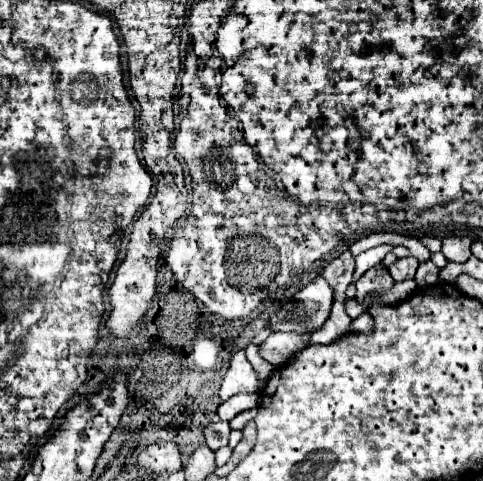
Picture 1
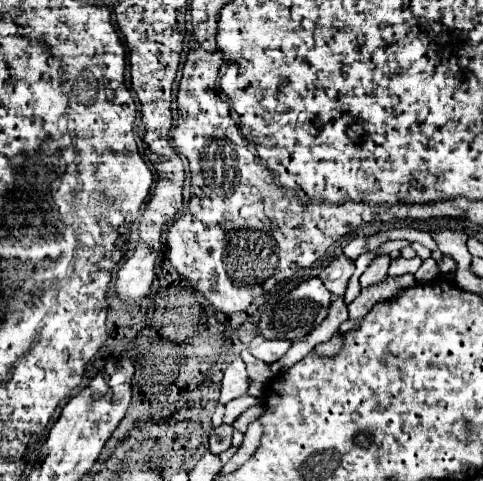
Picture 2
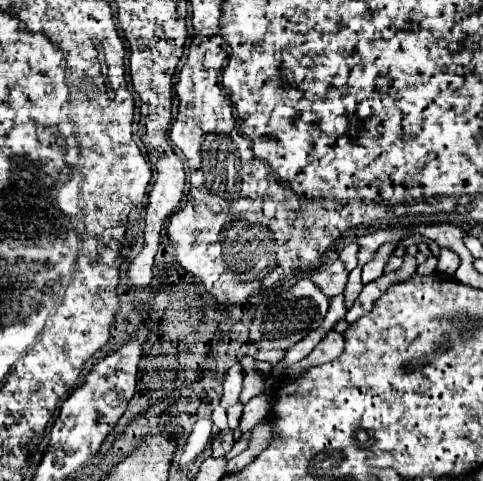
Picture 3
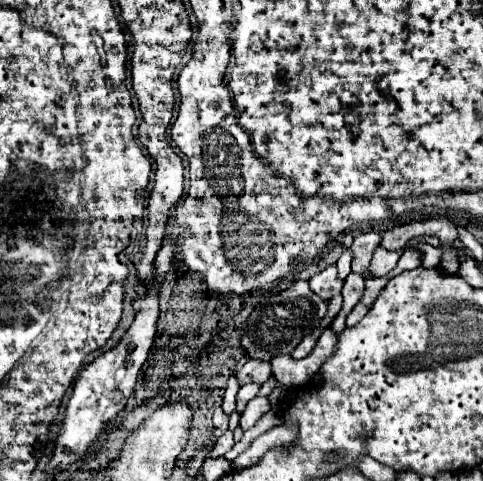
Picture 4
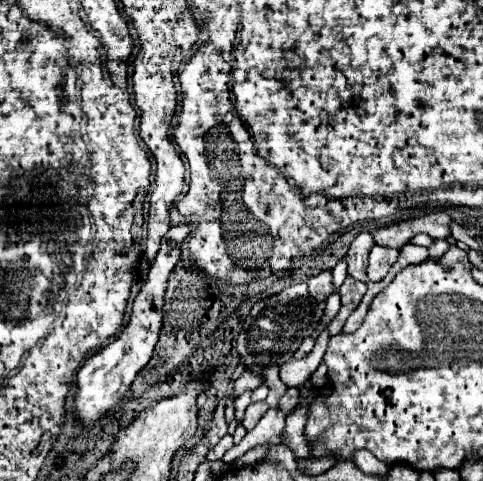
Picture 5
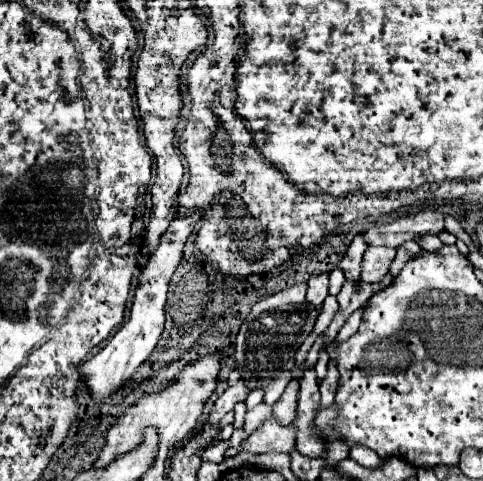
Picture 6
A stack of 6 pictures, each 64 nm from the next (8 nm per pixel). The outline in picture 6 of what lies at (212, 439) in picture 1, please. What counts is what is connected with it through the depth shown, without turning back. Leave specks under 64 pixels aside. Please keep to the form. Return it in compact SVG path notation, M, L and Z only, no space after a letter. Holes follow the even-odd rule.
M220 440L220 442L216 442L214 446L206 448L204 454L202 454L202 458L220 464L220 462L224 460L224 452L226 452L226 450L228 450L228 440Z

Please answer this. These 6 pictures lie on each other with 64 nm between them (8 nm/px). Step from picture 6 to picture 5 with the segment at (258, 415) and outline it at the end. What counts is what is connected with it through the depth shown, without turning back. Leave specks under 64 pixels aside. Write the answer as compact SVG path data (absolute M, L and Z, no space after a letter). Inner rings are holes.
M264 400L252 402L252 404L246 408L246 414L244 414L244 418L242 418L242 426L244 426L246 430L252 430L254 424L266 414L266 410L268 410L268 404L266 404Z

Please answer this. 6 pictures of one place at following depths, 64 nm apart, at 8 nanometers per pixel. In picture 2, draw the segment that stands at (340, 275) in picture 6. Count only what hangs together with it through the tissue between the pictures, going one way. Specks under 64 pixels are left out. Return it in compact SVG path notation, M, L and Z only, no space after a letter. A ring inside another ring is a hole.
M354 238L346 248L344 248L344 254L350 258L350 260L356 260L364 250L366 250L366 238Z

